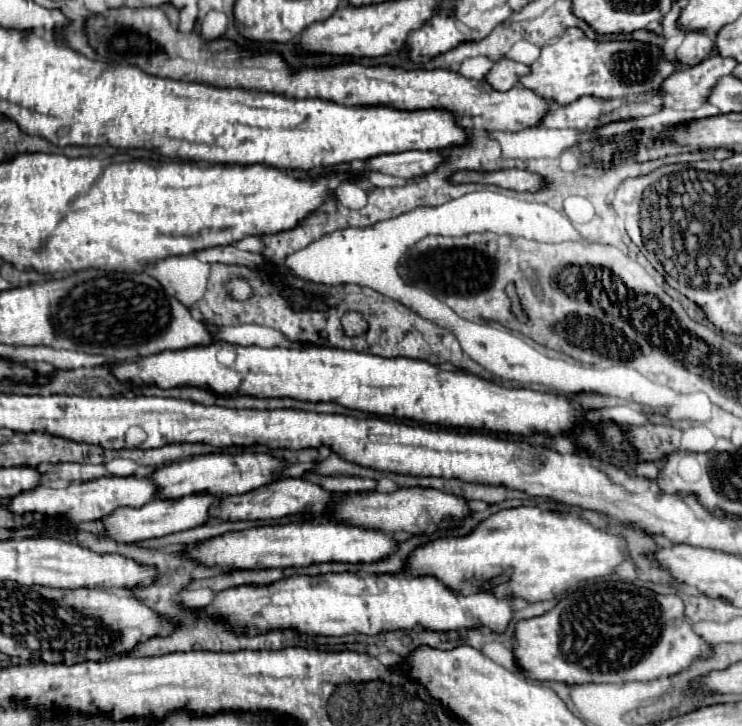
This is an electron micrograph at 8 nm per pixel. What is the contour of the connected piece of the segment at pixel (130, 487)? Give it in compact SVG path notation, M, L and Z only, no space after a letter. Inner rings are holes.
M104 476L90 482L72 482L68 488L56 490L48 486L40 486L40 490L32 490L32 494L20 494L20 498L12 498L12 506L16 510L40 510L42 514L68 514L72 522L88 522L88 520L102 520L110 516L116 508L140 508L156 498L158 486L150 478L118 478L118 476Z

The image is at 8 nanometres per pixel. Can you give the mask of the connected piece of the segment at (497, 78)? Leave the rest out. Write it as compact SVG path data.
M502 58L502 60L494 62L494 66L488 70L484 80L494 90L510 90L518 82L518 78L522 74L526 74L526 72L528 72L528 66L518 64L518 62L510 60L510 58Z

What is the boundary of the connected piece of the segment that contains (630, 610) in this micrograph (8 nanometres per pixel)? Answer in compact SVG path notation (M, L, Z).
M594 582L562 598L550 612L516 624L518 648L514 650L518 666L532 680L556 680L564 684L588 682L646 682L672 676L686 670L696 660L708 660L714 654L712 644L700 638L684 616L684 604L678 596L660 596L648 588L616 582Z

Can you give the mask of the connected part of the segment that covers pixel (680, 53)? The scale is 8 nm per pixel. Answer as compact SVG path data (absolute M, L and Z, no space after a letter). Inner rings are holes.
M686 32L676 50L676 60L682 66L696 66L712 54L712 38L702 32Z

